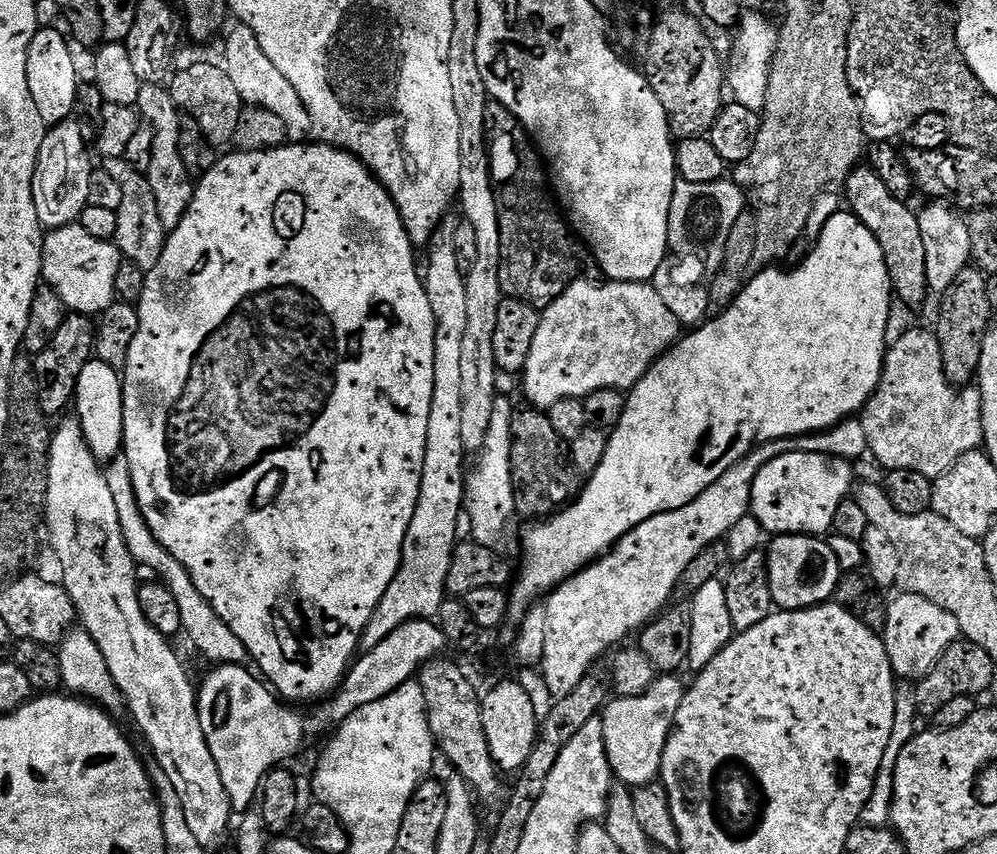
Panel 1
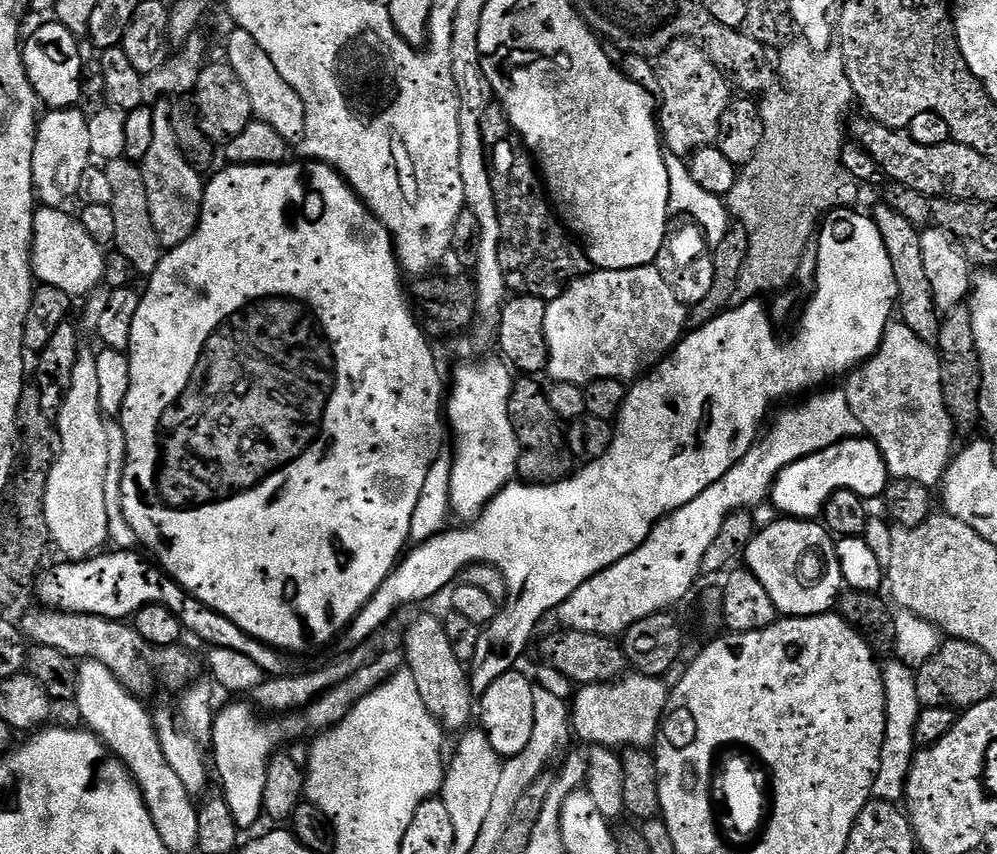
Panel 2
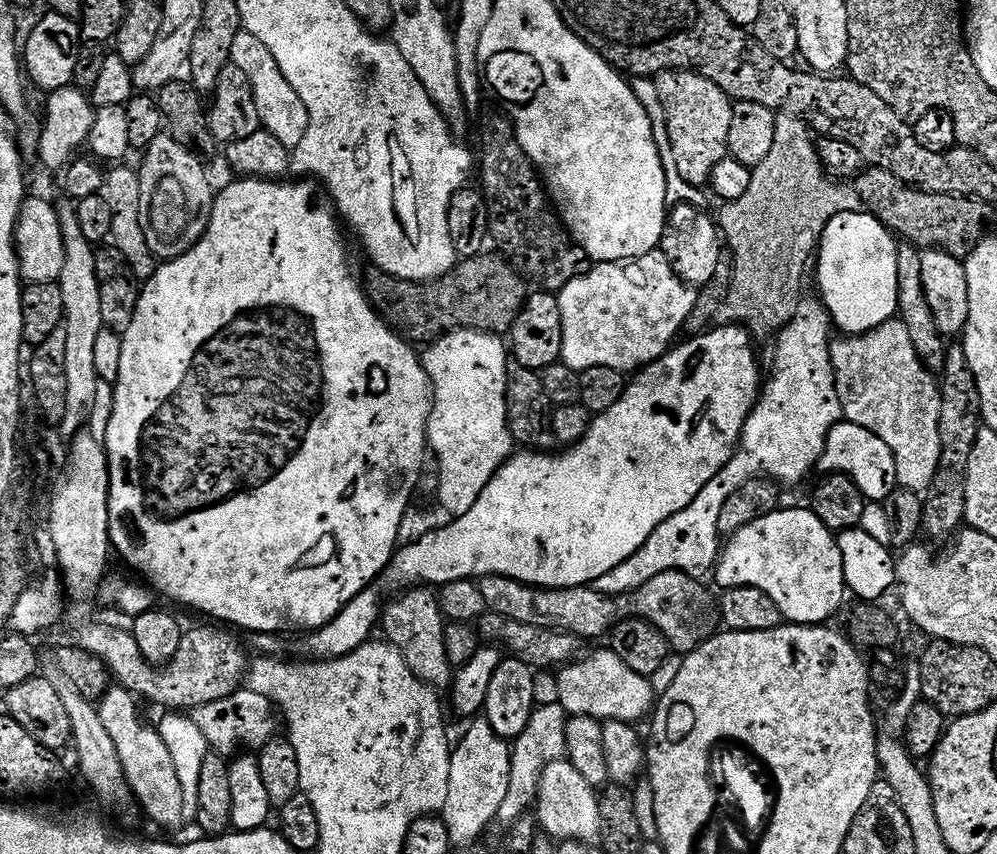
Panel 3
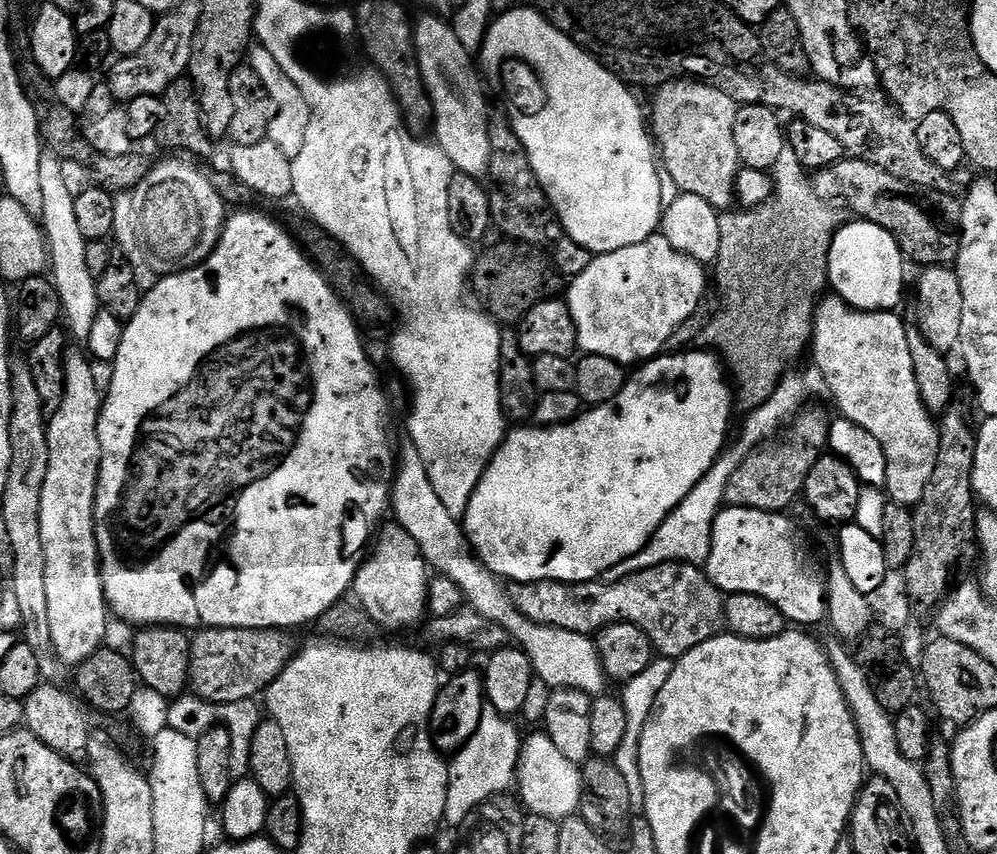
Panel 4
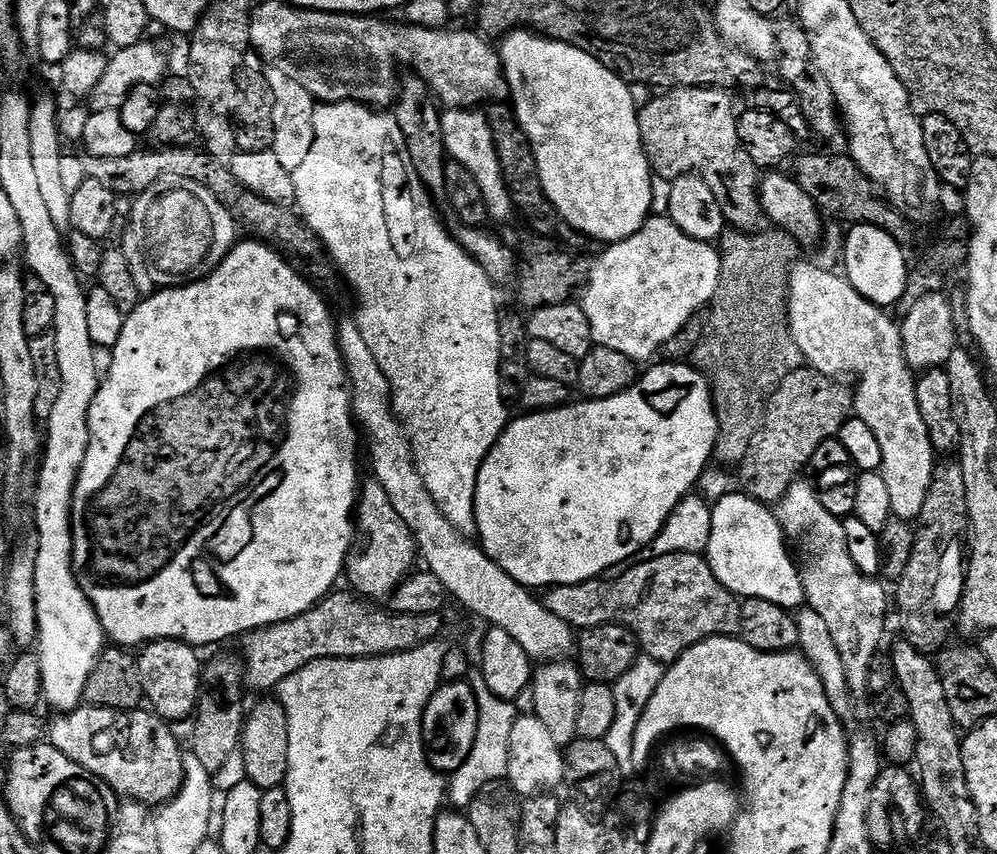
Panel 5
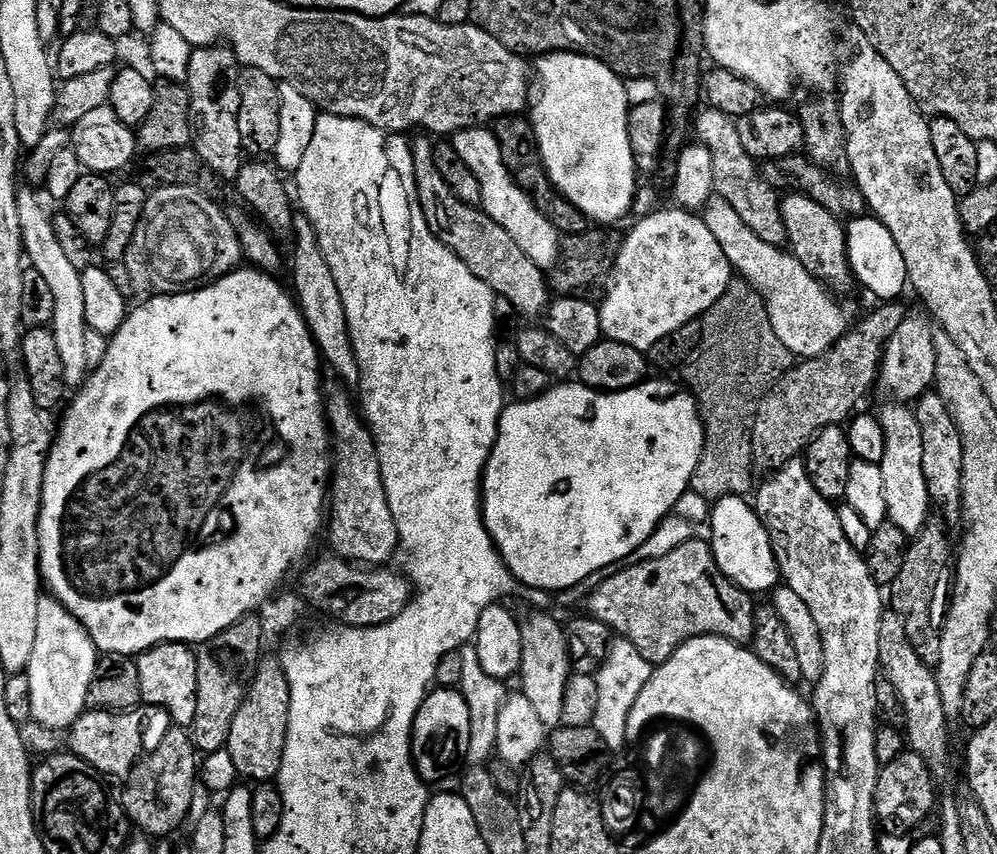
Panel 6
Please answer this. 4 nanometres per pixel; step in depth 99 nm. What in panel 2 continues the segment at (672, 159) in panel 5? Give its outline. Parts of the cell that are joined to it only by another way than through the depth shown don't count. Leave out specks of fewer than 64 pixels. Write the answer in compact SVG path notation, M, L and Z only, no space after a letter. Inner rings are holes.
M676 40L671 46L669 46L658 59L655 61L656 64L656 84L660 87L660 96L658 92L658 127L660 129L660 135L662 137L662 144L669 153L672 152L676 156L684 156L684 158L691 157L693 152L696 152L700 148L707 148L709 146L715 145L720 139L720 123L722 122L722 114L726 110L726 106L730 103L730 95L728 96L728 91L730 91L730 85L728 79L725 78L723 72L719 72L714 66L711 59L709 59L707 52L704 51L703 47L699 43L693 42L691 40Z

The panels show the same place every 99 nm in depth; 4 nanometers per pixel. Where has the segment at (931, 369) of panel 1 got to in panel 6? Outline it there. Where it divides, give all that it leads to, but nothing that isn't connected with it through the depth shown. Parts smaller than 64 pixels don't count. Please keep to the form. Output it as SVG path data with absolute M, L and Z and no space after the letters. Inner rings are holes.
M712 198L702 215L706 226L710 226L710 234L718 238L728 263L753 288L759 288L770 314L770 322L774 326L774 334L782 338L782 346L786 346L793 357L811 358L829 352L836 341L849 331L848 316L844 313L843 306L835 300L837 297L821 281L811 276L806 266L802 266L802 262L798 262L791 251L779 252L768 241L771 239L750 230L737 211L732 209L730 202ZM895 403L886 405L878 412L879 422L884 427L884 456L879 465L882 483L886 485L888 520L908 537L915 538L930 522L928 483L926 474L922 474L922 430L916 421L915 411L903 403Z

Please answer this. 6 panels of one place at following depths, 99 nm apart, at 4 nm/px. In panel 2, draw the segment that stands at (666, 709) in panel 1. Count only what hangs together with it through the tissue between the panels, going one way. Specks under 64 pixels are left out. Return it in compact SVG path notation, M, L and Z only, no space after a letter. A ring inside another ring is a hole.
M639 674L625 675L610 684L585 684L570 704L575 735L589 740L589 745L613 750L648 748L660 730L669 691L661 677Z

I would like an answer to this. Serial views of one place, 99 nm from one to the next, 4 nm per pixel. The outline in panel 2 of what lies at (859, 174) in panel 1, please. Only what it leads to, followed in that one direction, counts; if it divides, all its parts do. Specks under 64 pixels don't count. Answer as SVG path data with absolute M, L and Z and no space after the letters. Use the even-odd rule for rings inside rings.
M880 202L876 209L871 209L870 215L882 234L882 246L886 246L886 254L894 270L899 319L910 326L910 330L914 330L914 334L918 334L924 344L935 345L942 316L936 310L934 290L930 290L930 277L926 274L926 265L922 259L921 229L902 218L902 214L898 214L887 202Z

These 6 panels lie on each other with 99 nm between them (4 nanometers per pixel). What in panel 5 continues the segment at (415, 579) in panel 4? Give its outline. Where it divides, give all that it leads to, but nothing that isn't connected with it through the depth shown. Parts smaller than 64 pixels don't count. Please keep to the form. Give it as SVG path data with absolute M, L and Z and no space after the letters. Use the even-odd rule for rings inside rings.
M368 478L365 484L363 481L358 488L358 503L354 509L354 539L352 547L348 550L346 565L346 580L348 576L349 582L352 583L351 591L361 598L380 602L376 600L382 599L383 596L384 599L391 597L400 583L417 567L417 564L418 549L410 526L402 522L402 517L398 514L398 510L394 510L390 497L386 495L386 490L382 490L380 483L374 478Z

